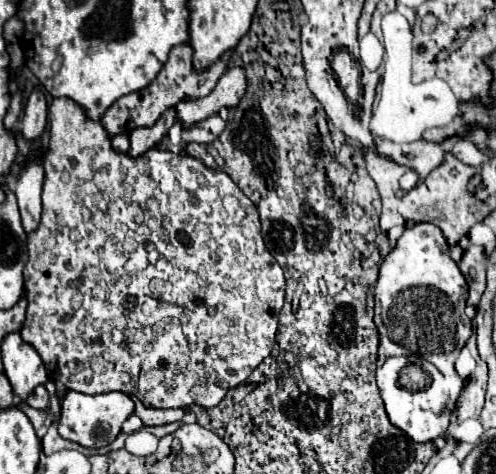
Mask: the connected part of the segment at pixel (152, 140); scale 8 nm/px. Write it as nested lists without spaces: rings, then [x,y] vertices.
[[[166,110],[158,122],[150,128],[136,128],[134,132],[130,132],[130,150],[128,156],[140,156],[142,152],[148,152],[150,148],[154,148],[164,136],[166,132],[172,128],[174,124],[174,110]]]

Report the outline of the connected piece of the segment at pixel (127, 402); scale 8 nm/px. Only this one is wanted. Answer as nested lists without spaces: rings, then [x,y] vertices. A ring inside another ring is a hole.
[[[68,390],[60,408],[62,408],[58,420],[60,436],[74,440],[86,448],[94,448],[94,446],[100,448],[110,444],[118,436],[118,432],[122,430],[122,422],[134,412],[134,402],[124,392],[106,392],[106,394],[90,396],[90,394]]]

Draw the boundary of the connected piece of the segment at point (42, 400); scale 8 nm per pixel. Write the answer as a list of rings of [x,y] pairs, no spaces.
[[[38,386],[38,388],[34,388],[34,392],[26,398],[26,402],[28,402],[32,408],[44,410],[44,408],[48,408],[48,404],[50,404],[50,394],[48,394],[48,390],[46,390],[44,386]]]

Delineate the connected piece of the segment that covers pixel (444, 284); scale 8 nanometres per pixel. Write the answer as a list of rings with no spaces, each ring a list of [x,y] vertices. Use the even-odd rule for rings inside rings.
[[[414,224],[404,230],[396,248],[384,258],[380,266],[380,276],[376,282],[376,306],[374,306],[374,322],[380,332],[380,348],[378,348],[378,368],[376,368],[377,386],[384,400],[386,414],[390,422],[408,434],[414,442],[432,442],[438,436],[444,436],[450,426],[450,414],[458,400],[458,394],[464,386],[462,378],[454,370],[454,362],[464,348],[466,340],[472,334],[470,318],[464,314],[468,284],[462,276],[458,264],[450,258],[450,248],[442,230],[434,224]],[[406,364],[424,364],[424,369],[432,377],[432,384],[424,392],[416,392],[416,396],[404,396],[404,388],[398,386],[398,370]]]

